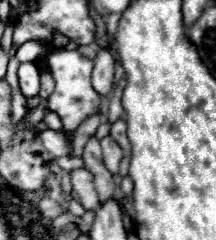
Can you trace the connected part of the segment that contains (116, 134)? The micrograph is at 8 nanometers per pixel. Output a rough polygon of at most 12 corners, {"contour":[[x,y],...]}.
{"contour":[[116,120],[110,136],[118,142],[122,152],[130,154],[130,142],[126,138],[126,122]]}

